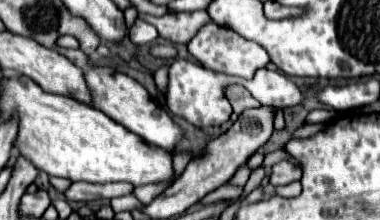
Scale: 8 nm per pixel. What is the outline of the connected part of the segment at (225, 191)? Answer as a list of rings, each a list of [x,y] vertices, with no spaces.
[[[224,184],[224,186],[216,188],[214,192],[206,194],[206,196],[200,200],[200,204],[214,204],[214,202],[218,202],[218,200],[236,200],[240,194],[242,194],[242,188]]]

